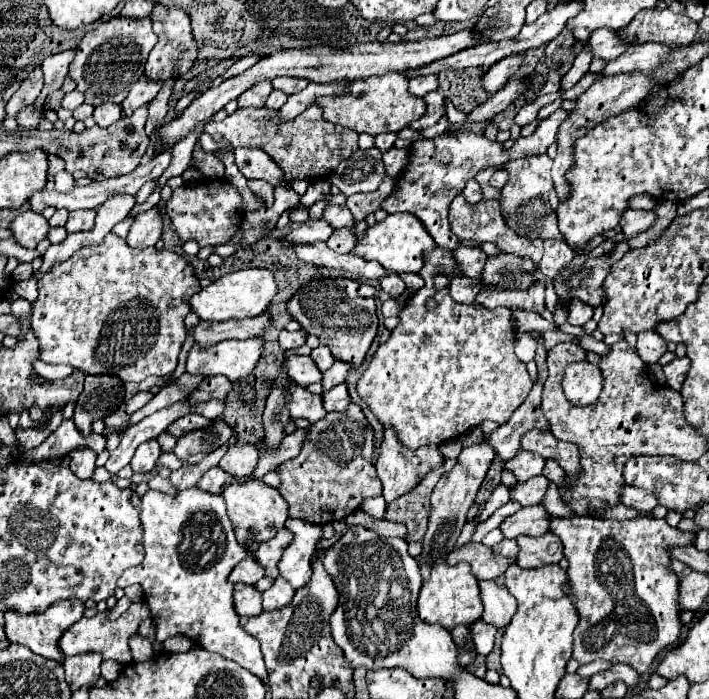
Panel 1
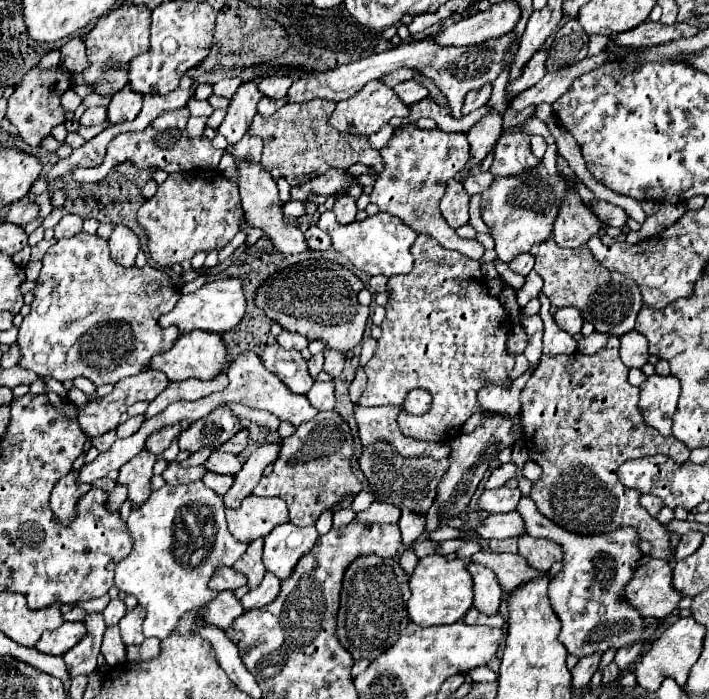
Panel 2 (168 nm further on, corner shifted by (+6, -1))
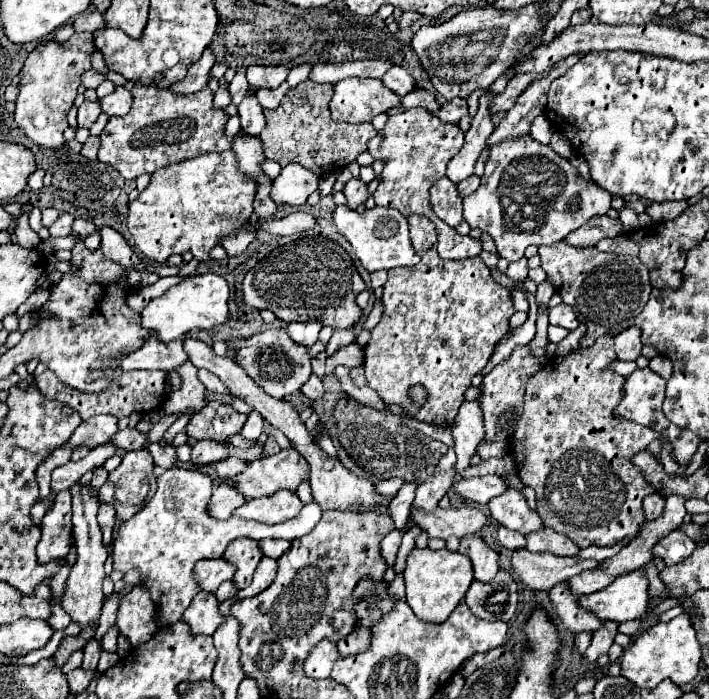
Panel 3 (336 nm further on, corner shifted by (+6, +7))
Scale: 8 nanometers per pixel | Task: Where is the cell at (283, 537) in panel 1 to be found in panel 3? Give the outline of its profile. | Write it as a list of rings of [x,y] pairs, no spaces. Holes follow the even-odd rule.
[[[240,537],[240,539],[232,541],[232,545],[228,545],[228,549],[224,551],[224,559],[238,567],[234,581],[238,583],[238,589],[242,589],[252,583],[252,575],[262,559],[262,553],[260,553],[258,541]]]

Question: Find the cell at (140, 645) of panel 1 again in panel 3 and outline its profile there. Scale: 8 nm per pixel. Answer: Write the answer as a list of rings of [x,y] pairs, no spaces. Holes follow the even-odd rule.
[[[142,585],[132,587],[122,597],[116,625],[120,633],[126,635],[132,647],[146,643],[158,631],[154,623],[154,613],[156,613],[156,607],[148,595],[148,589],[144,589]]]

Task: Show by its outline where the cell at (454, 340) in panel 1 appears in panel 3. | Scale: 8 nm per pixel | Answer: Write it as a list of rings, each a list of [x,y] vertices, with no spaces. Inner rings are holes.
[[[412,215],[408,217],[408,223],[412,245],[422,259],[414,267],[388,271],[388,281],[382,295],[384,315],[380,323],[372,329],[372,337],[364,347],[366,379],[368,387],[372,387],[386,405],[400,405],[410,417],[438,427],[446,425],[448,413],[448,427],[452,427],[458,407],[464,401],[464,393],[472,385],[472,377],[484,369],[496,349],[496,343],[510,329],[508,319],[514,313],[512,291],[492,279],[490,269],[482,263],[480,257],[442,259],[436,253],[436,227],[428,217]],[[412,383],[422,383],[428,391],[428,401],[422,407],[416,407],[408,399],[408,387]]]

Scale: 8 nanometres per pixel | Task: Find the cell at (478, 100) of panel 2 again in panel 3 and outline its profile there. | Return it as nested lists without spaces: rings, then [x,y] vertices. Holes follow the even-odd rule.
[[[456,97],[442,105],[438,117],[446,123],[458,123],[464,115],[468,115],[468,97]]]

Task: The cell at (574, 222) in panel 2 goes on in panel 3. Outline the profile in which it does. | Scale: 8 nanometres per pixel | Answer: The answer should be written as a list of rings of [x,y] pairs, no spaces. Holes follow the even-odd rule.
[[[600,215],[600,217],[592,217],[592,221],[584,223],[576,231],[568,233],[564,241],[572,247],[594,247],[596,241],[618,235],[622,235],[622,223],[618,219],[610,219],[608,215]]]

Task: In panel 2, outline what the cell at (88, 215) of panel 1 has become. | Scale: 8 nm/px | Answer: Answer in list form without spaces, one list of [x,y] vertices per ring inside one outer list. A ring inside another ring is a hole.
[[[66,213],[62,217],[62,221],[54,227],[54,239],[62,239],[62,237],[74,237],[82,231],[82,223],[84,219],[78,217],[78,215],[70,215]]]

